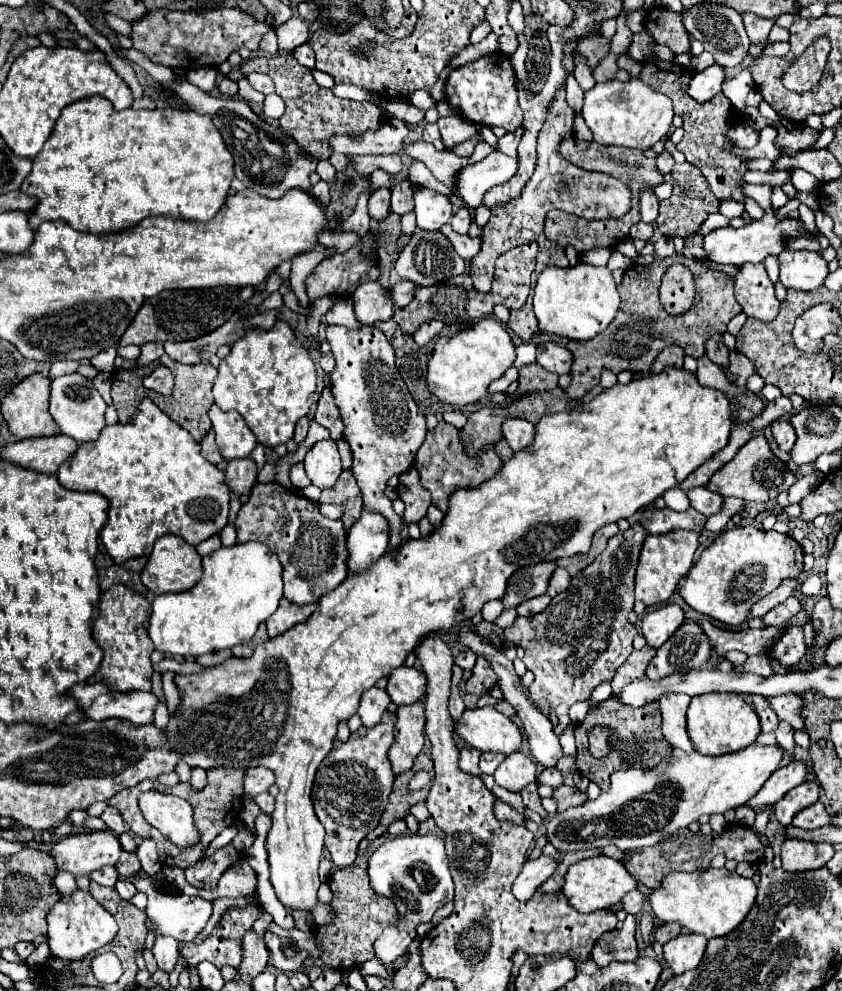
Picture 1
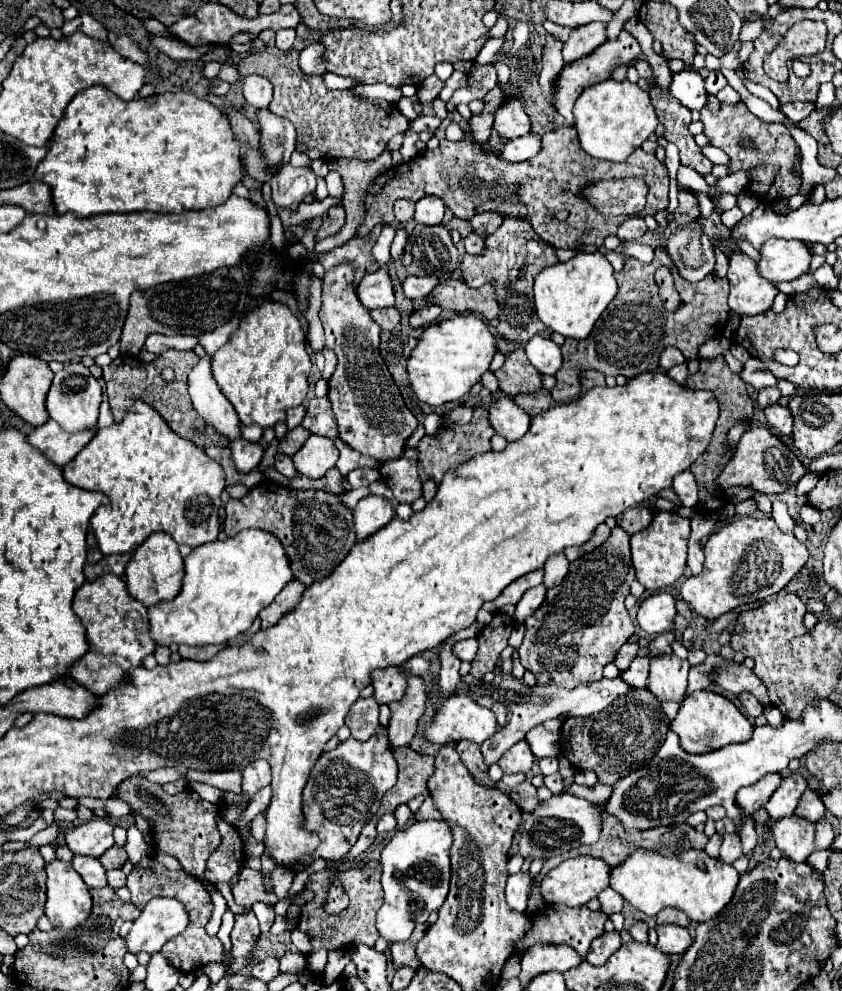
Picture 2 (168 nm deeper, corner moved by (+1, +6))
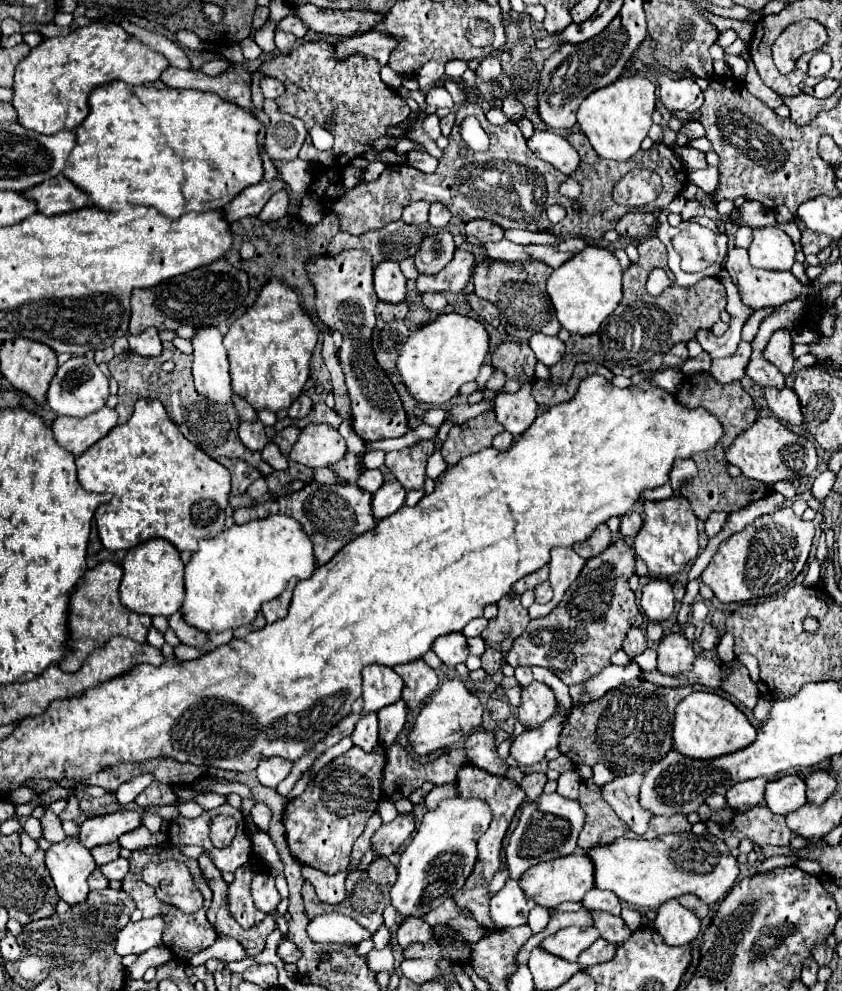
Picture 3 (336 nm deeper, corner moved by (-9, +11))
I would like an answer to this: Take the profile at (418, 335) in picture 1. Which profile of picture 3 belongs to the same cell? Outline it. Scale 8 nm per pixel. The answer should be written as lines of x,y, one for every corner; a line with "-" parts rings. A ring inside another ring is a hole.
424,293
422,295
422,303
430,311
442,311
446,307
446,297
442,293

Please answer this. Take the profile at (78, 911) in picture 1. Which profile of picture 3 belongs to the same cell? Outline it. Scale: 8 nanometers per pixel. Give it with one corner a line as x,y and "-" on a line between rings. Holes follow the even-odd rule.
66,837
64,841
50,845
44,865
52,875
60,899
64,899
68,905
82,903
86,899
90,891
86,879
92,869
96,869
96,863
78,837

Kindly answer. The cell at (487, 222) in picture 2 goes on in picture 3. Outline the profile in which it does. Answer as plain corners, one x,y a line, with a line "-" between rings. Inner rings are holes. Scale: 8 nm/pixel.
468,221
464,239
472,245
486,245
486,243
496,243
504,239
504,231
492,221

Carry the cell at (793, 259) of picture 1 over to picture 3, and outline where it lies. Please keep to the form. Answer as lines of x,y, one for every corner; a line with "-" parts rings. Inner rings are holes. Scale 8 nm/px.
774,225
754,229
754,239
748,247
750,263
754,267
790,271
790,267
794,265
794,253
794,243
782,229

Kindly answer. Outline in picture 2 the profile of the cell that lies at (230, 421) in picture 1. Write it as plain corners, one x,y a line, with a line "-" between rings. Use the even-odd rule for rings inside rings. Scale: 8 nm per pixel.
210,354
204,356
198,362
198,366
194,366
192,372
188,374
188,394
192,398
196,412
210,426
214,426
216,432
220,432
230,442
234,442
236,438
242,436
242,430
240,430
242,422
240,422
236,410
232,408
232,404
220,392
218,384
212,378

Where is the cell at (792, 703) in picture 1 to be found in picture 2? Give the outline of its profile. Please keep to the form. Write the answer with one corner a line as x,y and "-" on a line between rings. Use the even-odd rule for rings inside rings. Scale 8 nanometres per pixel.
734,664
728,668
720,668
718,670
718,678
716,684
722,686
724,690
732,692
732,694
742,694
742,692
750,692
752,696
758,698
758,702
762,702
762,706
770,706
770,698
768,698
768,690
764,686
764,682
754,674
754,670
746,668
744,664

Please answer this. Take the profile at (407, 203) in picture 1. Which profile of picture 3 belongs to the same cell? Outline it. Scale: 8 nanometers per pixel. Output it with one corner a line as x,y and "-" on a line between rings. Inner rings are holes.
426,201
410,203
408,207
404,207
402,221
408,223
408,225
420,225
420,223
426,223
426,221
428,221
428,209
430,209
430,203
426,203

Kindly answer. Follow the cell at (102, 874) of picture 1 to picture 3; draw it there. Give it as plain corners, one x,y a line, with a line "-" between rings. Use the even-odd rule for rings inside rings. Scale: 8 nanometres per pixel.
96,867
90,873
90,877
88,877
88,885
90,885
90,889
106,889
108,887
108,879
104,879
102,873
100,873
100,869

